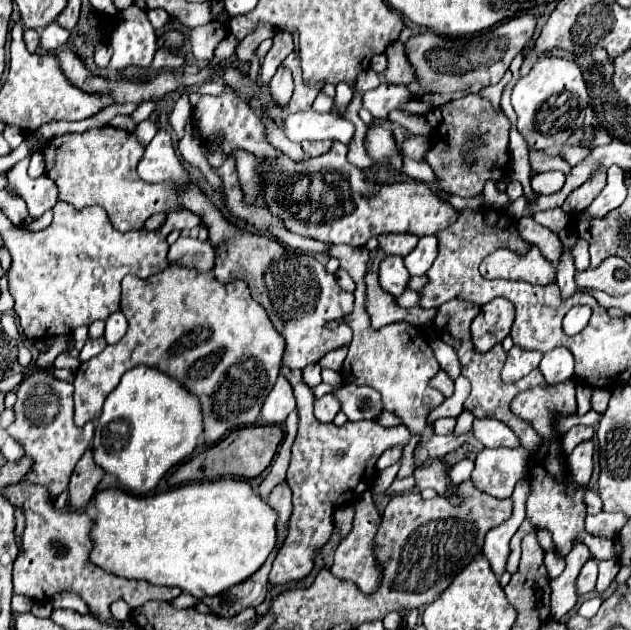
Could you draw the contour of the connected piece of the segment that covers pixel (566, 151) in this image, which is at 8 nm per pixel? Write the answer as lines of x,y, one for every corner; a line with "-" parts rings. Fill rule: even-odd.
562,146
558,152
556,152
556,156
560,156
560,158
564,158
570,166
576,166
578,162
582,162
586,156
588,156
588,148
582,148
582,146

